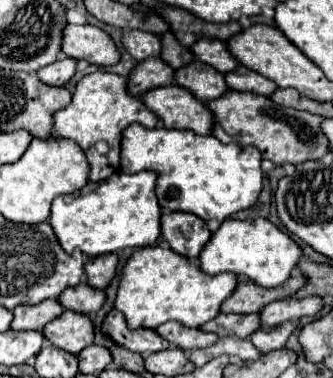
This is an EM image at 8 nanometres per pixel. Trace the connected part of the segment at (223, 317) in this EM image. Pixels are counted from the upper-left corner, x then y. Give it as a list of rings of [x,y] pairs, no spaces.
[[[219,313],[213,321],[205,323],[201,327],[203,331],[213,331],[219,337],[241,337],[247,339],[251,333],[261,329],[259,313],[255,315],[237,315],[237,313]]]

